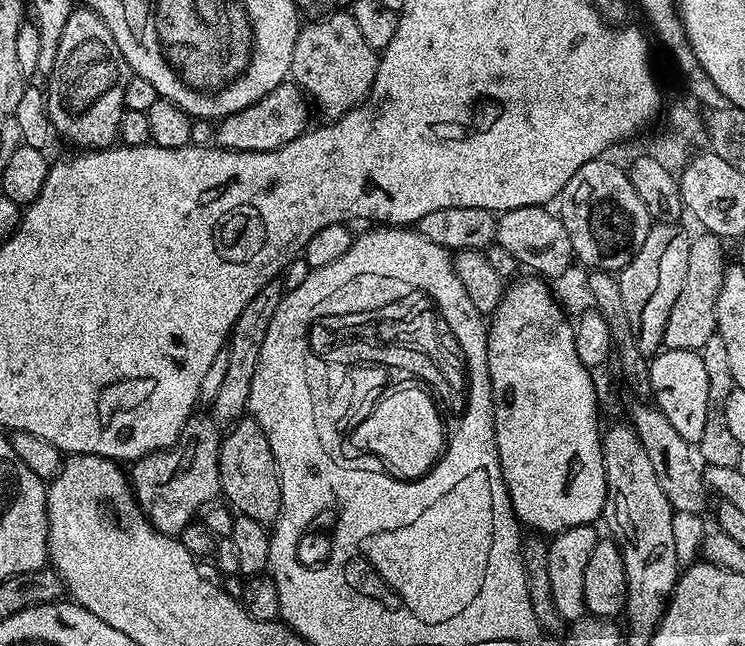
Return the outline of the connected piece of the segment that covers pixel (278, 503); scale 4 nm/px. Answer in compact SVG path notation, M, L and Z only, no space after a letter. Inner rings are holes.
M241 418L223 433L220 441L220 490L241 516L254 518L265 526L275 525L282 506L282 490L274 454L262 426L254 419Z

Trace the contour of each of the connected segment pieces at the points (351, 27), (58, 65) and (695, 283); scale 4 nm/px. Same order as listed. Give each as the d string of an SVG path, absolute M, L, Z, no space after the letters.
M337 10L331 12L329 16L309 19L301 27L298 42L294 42L294 58L290 76L310 97L315 111L317 108L324 118L334 121L339 116L345 116L357 104L362 104L367 100L379 65L377 49L371 48L362 39L362 33L358 30L358 25L354 23L351 11Z
M87 6L77 7L62 30L54 70L46 78L48 120L55 135L77 144L80 150L111 148L120 135L125 112L124 95L130 69L114 42L114 34L97 12Z
M701 231L699 235L691 237L692 245L690 246L690 262L686 266L686 282L682 282L682 290L678 298L674 298L674 310L670 310L670 318L666 318L664 348L694 352L704 345L706 338L716 335L718 290L722 290L726 267L725 241L713 232Z

